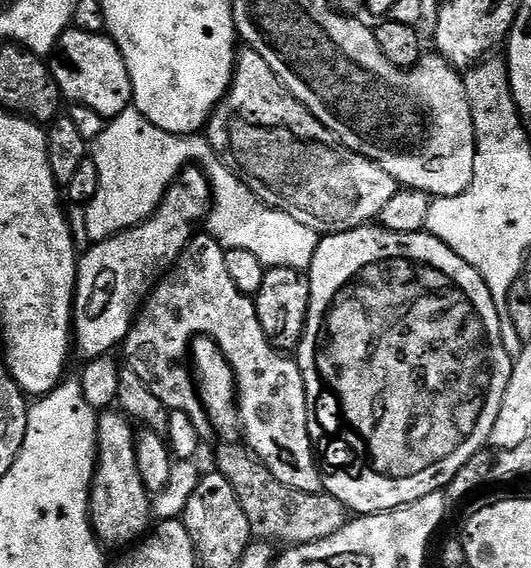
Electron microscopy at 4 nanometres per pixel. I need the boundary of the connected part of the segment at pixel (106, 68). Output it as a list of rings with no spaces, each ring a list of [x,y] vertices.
[[[75,28],[65,30],[50,55],[50,71],[55,79],[57,89],[67,101],[69,98],[69,103],[90,108],[105,120],[115,119],[116,115],[129,109],[132,101],[132,85],[128,80],[128,69],[120,56],[120,49],[112,43],[111,38],[103,33],[91,34],[89,30]]]

